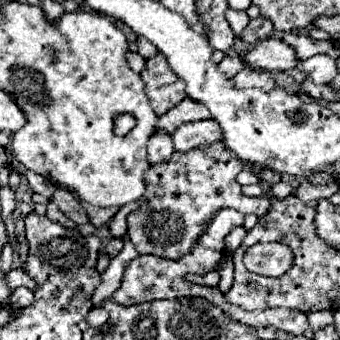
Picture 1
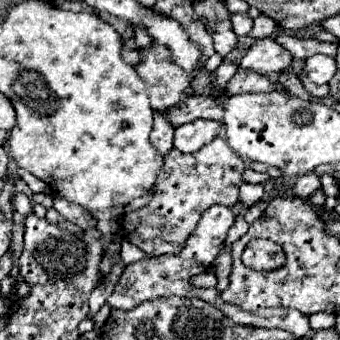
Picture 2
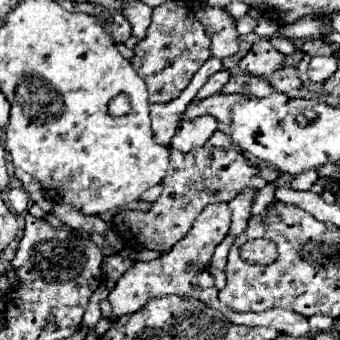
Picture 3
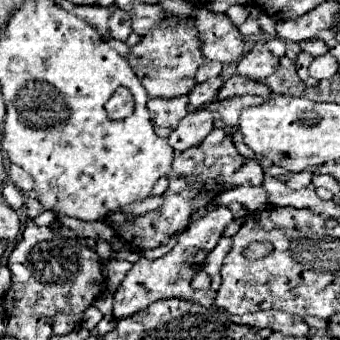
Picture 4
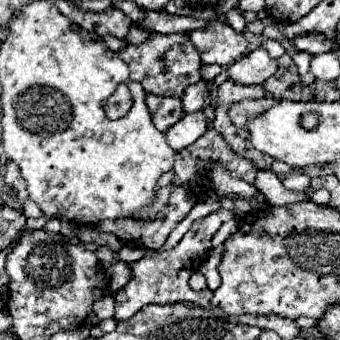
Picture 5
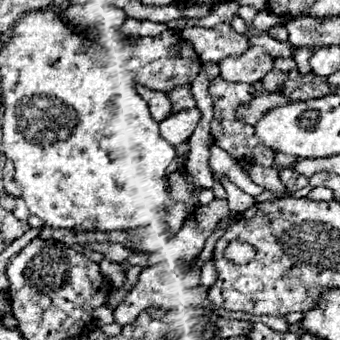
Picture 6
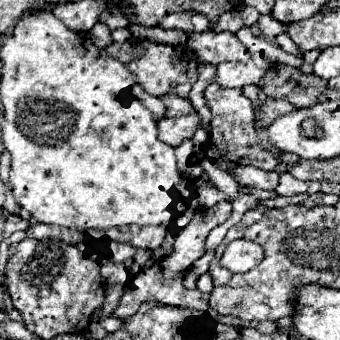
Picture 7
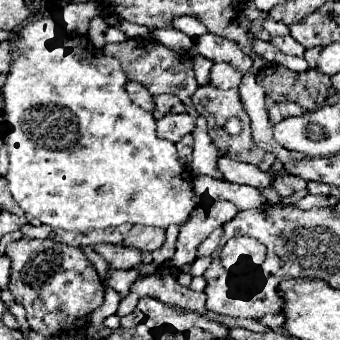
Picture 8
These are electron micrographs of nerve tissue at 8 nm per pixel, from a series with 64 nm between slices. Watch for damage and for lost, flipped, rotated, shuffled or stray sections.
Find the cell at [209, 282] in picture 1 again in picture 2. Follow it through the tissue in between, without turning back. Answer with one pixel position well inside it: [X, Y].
[203, 281]

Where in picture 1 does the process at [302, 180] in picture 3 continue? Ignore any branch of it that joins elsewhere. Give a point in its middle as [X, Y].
[307, 192]

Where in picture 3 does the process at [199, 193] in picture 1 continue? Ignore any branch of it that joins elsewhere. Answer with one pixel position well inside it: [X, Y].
[216, 173]

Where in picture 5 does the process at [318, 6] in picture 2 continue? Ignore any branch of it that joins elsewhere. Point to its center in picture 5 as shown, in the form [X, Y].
[287, 1]

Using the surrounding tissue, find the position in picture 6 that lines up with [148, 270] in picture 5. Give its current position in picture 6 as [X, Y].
[150, 275]

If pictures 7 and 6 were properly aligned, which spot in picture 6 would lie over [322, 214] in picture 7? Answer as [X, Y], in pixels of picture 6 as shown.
[320, 209]

